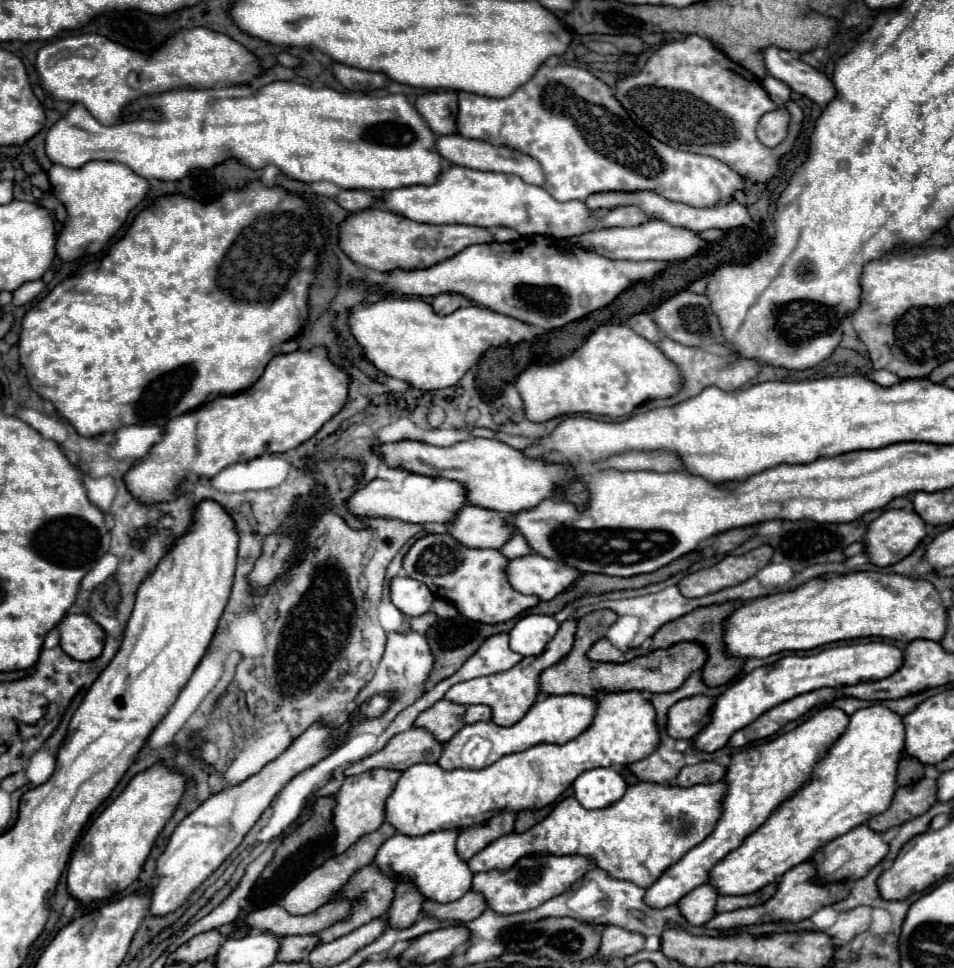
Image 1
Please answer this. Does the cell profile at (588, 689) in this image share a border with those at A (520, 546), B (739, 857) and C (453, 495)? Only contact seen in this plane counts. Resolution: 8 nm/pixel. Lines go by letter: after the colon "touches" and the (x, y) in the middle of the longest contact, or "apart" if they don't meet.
A: apart
B: apart
C: apart

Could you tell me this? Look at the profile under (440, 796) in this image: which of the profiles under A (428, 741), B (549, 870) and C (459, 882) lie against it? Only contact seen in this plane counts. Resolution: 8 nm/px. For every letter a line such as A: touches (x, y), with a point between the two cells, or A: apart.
A: touches (419, 763)
B: apart
C: touches (428, 832)

